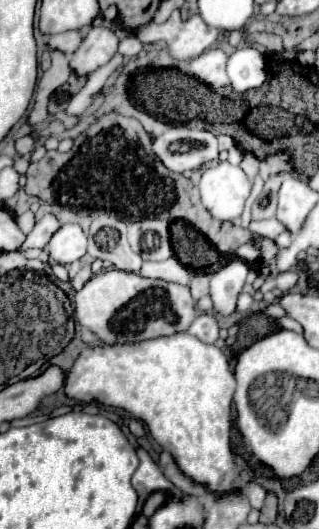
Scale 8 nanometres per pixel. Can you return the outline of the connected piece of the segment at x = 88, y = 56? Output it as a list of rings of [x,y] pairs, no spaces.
[[[93,27],[79,49],[71,55],[71,71],[77,77],[87,77],[117,53],[117,45],[119,39],[111,29]]]

